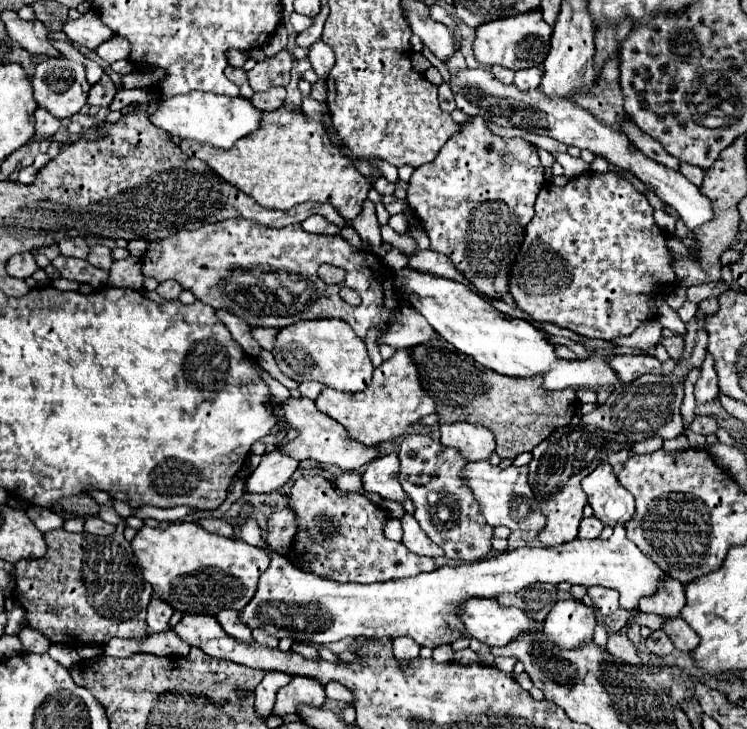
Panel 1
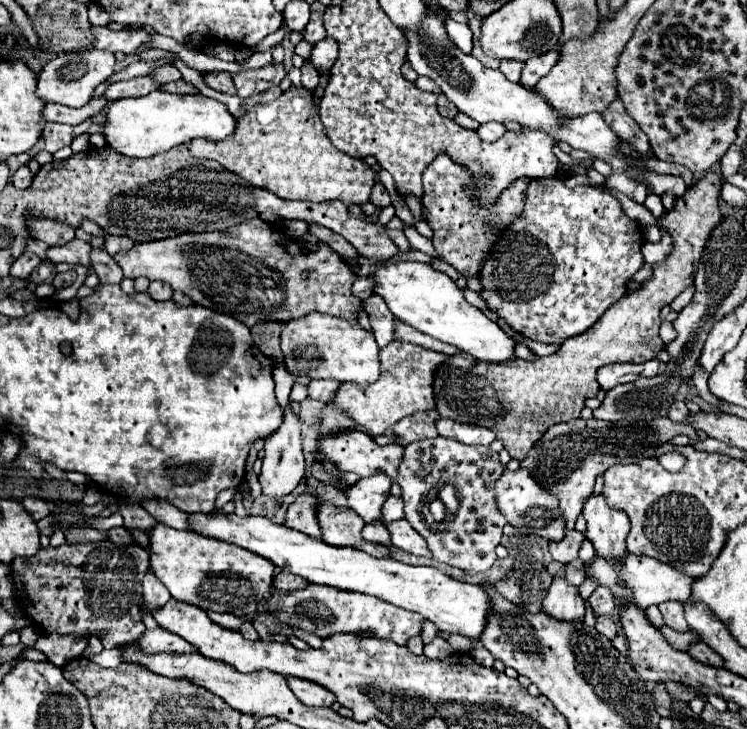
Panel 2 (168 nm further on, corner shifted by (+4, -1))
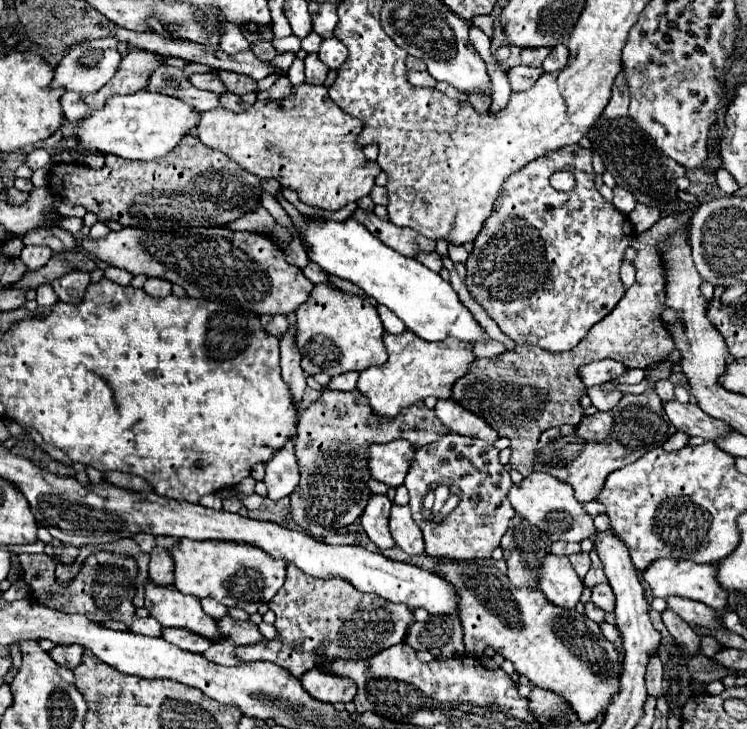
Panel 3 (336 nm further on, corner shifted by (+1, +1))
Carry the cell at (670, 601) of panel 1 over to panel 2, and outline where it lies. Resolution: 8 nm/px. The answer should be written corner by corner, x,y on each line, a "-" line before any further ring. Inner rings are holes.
666,601
666,603
660,603
658,605
660,611
662,611
662,617
666,621
668,627
672,627
674,631
690,631
686,619
684,619
684,605
678,603
678,601

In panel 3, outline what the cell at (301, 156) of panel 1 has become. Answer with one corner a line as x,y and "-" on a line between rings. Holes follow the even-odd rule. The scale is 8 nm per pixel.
309,83
293,87
293,93
287,99
255,101
243,113
233,113
225,109
205,111
201,113
201,121
197,125
197,135
205,147
225,153
239,167
261,179
277,179
281,187
293,189
303,203
329,211
337,211
347,203
369,195
369,191
375,187
375,177
381,173
381,167
377,163
369,163
361,147
357,145
359,131
361,121
343,113
331,101
327,87

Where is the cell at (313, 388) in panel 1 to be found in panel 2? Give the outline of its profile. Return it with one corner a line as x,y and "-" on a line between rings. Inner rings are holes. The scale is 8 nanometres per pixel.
322,379
322,381
310,381
308,385
308,395
312,399
318,399
322,403
332,401
332,397
336,395
340,383
334,383
334,379

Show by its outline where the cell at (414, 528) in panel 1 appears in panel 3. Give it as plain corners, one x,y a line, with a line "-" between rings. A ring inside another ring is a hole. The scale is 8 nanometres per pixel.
393,505
391,517
389,517
389,527
391,527
393,541
401,551
405,551
407,555
423,555
425,553
421,529
415,525
407,505
405,507

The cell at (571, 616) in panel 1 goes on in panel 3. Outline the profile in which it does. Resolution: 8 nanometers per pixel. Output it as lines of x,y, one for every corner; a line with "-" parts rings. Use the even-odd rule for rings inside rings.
549,553
543,561
539,589
545,593
545,597
553,605
565,607
565,609
575,609
575,605
581,599
583,581
577,577
577,573
569,565
567,557
557,557
557,555

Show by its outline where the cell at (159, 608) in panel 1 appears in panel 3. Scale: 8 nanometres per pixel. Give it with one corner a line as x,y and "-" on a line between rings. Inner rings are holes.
155,547
151,551
149,579
155,585
173,585
173,561
169,561
167,549

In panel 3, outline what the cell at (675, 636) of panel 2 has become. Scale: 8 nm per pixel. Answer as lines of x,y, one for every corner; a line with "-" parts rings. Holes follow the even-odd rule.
703,635
703,637
701,637
701,653
703,653
703,655
713,657
713,653
717,653
717,651
721,651
721,649
723,649
723,645
721,645
715,637
711,637
711,635

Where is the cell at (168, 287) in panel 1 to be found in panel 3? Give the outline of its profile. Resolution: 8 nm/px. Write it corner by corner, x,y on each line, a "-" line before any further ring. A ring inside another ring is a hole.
147,279
143,289
151,297
167,297
167,295
171,295
171,283
165,281
165,279

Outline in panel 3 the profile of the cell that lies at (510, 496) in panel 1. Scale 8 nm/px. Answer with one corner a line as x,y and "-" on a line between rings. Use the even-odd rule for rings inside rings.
533,471
521,483
515,483
509,489
507,497
511,501
511,507
517,511
517,515
521,515
525,521
539,527
541,531
549,533
551,541
577,541
577,543
581,543
583,539
591,539
595,535
593,519
585,513
583,505
573,497
571,485
565,485
563,481
557,481
551,475

